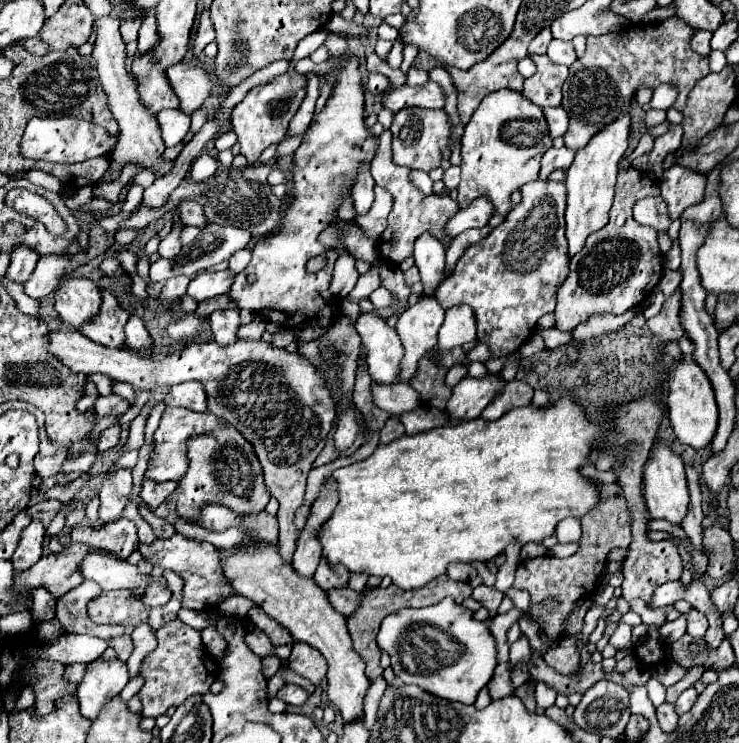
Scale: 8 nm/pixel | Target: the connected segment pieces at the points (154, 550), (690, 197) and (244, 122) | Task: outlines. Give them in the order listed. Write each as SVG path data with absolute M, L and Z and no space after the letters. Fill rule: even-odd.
M174 535L170 539L156 539L150 545L140 545L140 553L152 561L152 565L160 565L164 569L172 569L176 571L182 579L184 579L184 599L182 599L182 607L186 609L194 609L194 611L212 611L214 607L218 607L218 603L230 595L234 595L234 591L230 589L230 585L226 583L224 575L222 575L222 567L220 567L220 555L218 549L206 541L192 541L186 539L182 535Z
M674 165L664 171L658 187L662 191L662 199L668 203L670 217L678 219L686 207L702 201L706 175L682 165Z
M290 67L284 75L274 77L270 83L252 87L252 91L248 91L248 95L236 105L232 129L238 135L238 143L242 147L240 153L248 159L248 165L254 165L268 145L280 143L284 139L284 131L292 115L298 111L304 95L306 95L306 77Z

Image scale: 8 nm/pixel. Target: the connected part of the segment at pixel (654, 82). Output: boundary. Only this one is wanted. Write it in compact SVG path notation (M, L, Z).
M670 17L662 23L634 25L616 33L588 37L586 53L570 65L568 79L564 81L562 107L570 115L570 127L564 135L564 143L570 149L582 149L586 143L616 121L622 113L630 111L630 103L640 87L656 89L662 83L670 83L678 89L674 109L686 107L686 97L694 83L710 73L708 59L690 49L690 37L694 29L682 19Z

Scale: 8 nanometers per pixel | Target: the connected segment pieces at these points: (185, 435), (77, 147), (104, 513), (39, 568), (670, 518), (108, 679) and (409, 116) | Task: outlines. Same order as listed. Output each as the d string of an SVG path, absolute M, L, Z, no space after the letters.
M166 407L162 413L162 419L160 419L160 425L154 433L158 455L154 455L154 463L148 465L146 475L150 479L156 479L156 481L178 481L178 479L182 479L182 475L186 475L186 469L188 469L186 441L194 435L206 435L206 433L212 433L212 431L222 429L222 427L226 427L226 423L210 411L196 413L196 411L190 411L184 407Z
M34 117L26 125L26 131L20 141L20 151L30 159L44 159L54 163L78 163L90 157L110 153L114 149L114 143L116 137L104 135L104 129L102 127L96 129L96 125L90 121L80 121L74 117L60 117L60 119Z
M120 469L102 483L100 491L100 519L104 523L116 521L122 517L124 507L134 501L138 509L150 509L146 501L140 497L132 499L132 471L130 469Z
M68 543L64 545L64 551L42 557L34 567L30 567L30 571L16 573L12 591L24 597L24 591L44 587L54 597L62 597L64 593L68 593L84 581L80 563L90 553L92 549L84 543Z
M666 443L654 445L650 459L646 461L646 465L642 469L642 481L644 481L644 499L646 499L646 507L648 507L650 517L664 519L672 525L680 525L688 513L690 493L688 493L684 463L676 453L672 453L668 449Z
M114 659L114 661L92 661L88 665L88 671L78 685L78 701L80 701L80 713L82 717L94 721L102 707L128 683L128 669L126 663Z
M406 107L394 113L392 121L392 153L394 163L406 165L420 171L432 171L440 167L442 153L452 151L452 123L444 109L422 109L422 107Z

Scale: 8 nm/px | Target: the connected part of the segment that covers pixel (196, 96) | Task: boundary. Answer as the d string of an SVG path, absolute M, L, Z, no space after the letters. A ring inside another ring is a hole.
M176 63L166 69L166 79L180 99L182 111L192 115L212 93L212 75L194 63Z

